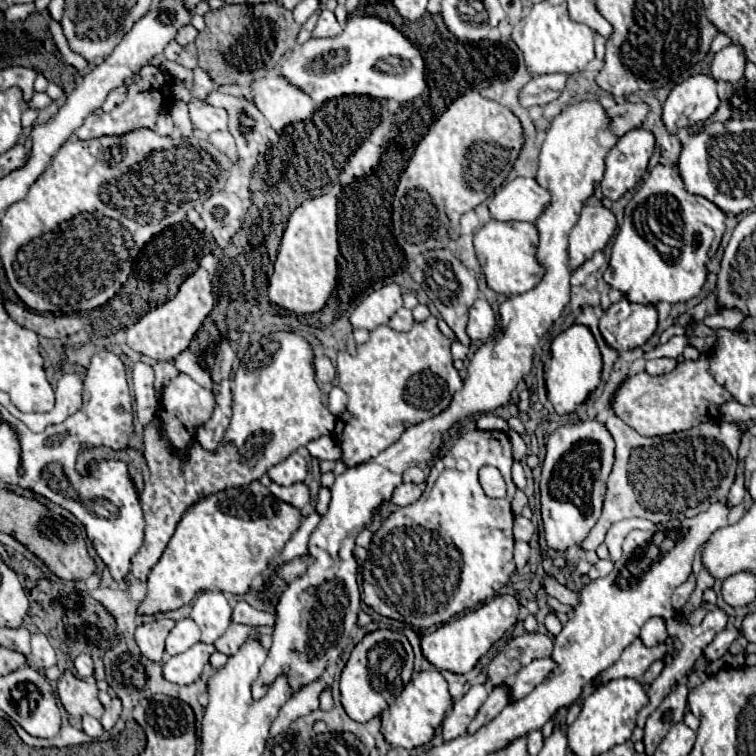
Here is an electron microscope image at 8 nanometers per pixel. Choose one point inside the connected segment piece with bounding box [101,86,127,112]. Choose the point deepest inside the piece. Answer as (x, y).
(116, 96)

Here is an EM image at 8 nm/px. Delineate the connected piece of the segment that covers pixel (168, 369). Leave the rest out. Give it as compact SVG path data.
M155 362L153 364L153 370L155 370L155 392L157 392L157 398L161 398L161 390L163 386L175 378L179 374L179 370L171 364L171 362Z

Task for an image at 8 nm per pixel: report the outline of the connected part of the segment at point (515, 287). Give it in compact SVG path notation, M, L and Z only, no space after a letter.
M499 220L487 222L475 234L475 252L481 270L485 272L487 286L495 292L511 294L511 296L533 290L547 272L547 268L537 260L537 246L539 246L539 232L535 224L499 222Z

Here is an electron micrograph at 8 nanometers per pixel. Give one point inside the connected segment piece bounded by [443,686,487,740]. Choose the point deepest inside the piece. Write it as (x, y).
(464, 710)

